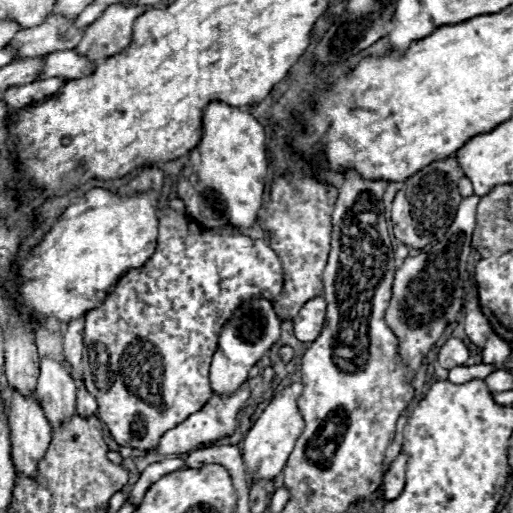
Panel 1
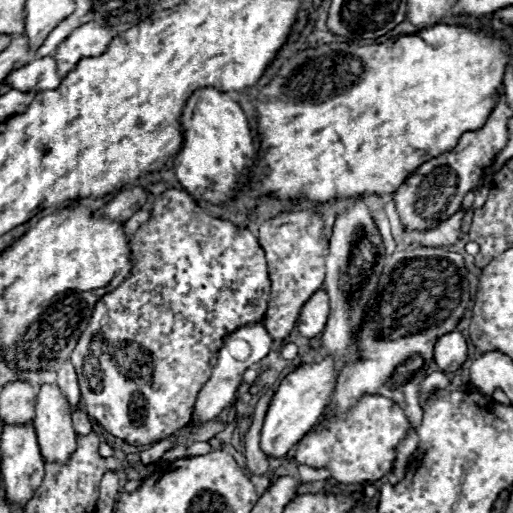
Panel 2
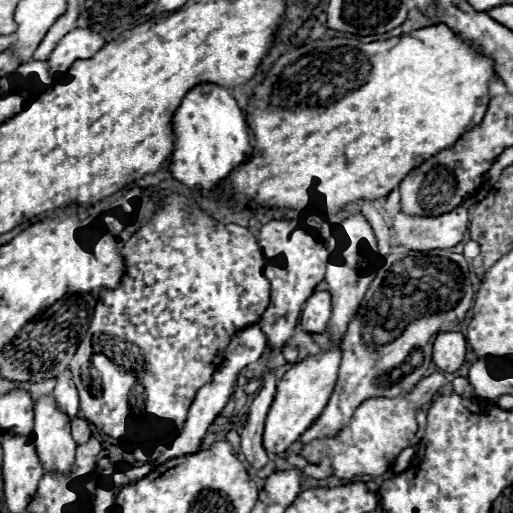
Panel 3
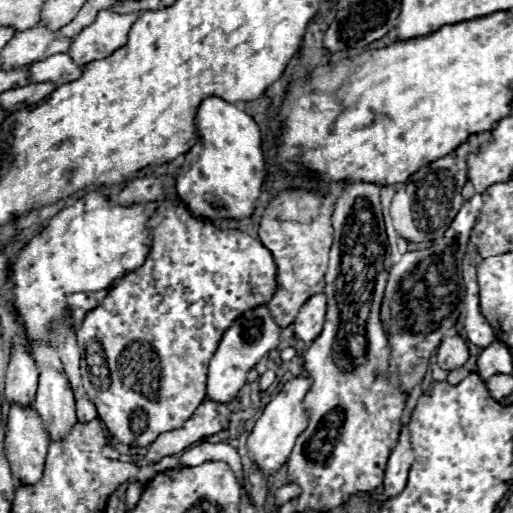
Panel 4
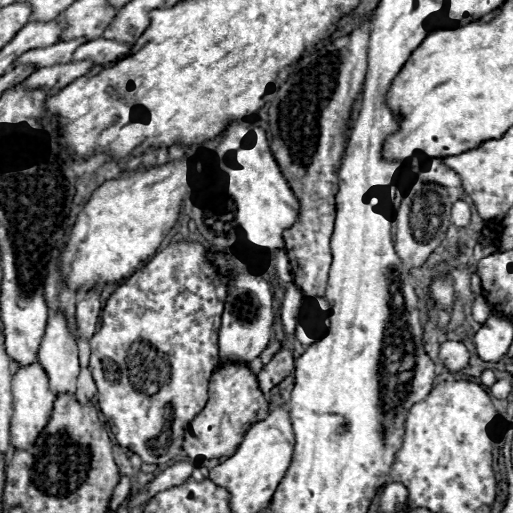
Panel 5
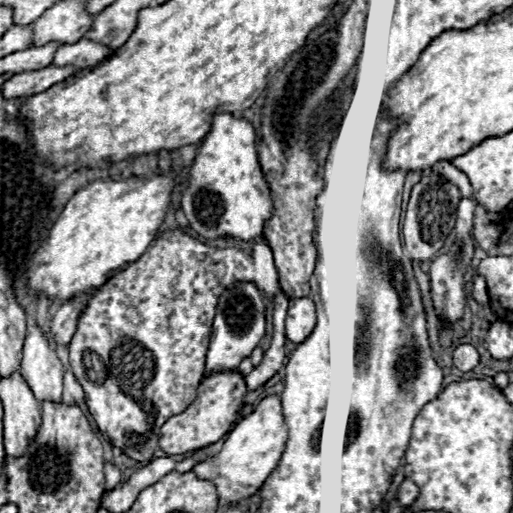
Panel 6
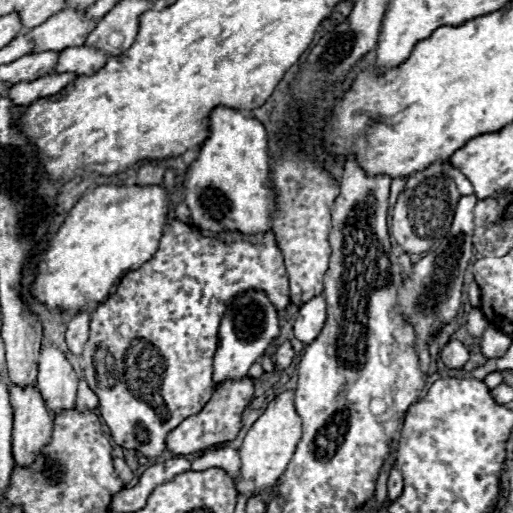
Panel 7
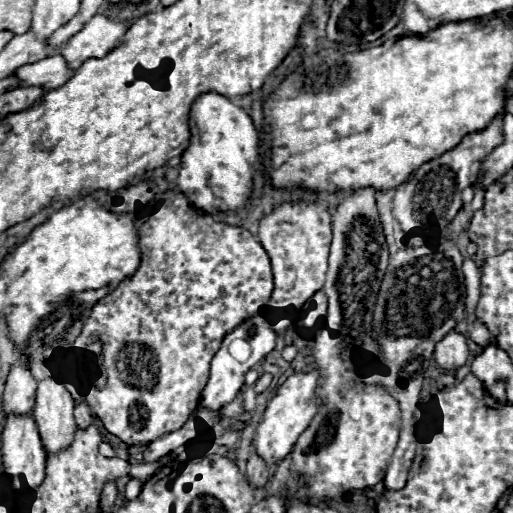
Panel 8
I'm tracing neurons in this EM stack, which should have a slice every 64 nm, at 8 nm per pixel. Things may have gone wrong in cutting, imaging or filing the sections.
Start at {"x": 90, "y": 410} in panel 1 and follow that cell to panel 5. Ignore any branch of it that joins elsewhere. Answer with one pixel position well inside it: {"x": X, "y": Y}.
{"x": 86, "y": 387}

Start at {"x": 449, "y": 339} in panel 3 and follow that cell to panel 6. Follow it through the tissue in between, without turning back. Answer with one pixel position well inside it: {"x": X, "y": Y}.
{"x": 466, "y": 357}

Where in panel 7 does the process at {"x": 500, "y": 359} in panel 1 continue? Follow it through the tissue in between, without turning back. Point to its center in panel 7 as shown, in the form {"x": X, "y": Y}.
{"x": 494, "y": 344}

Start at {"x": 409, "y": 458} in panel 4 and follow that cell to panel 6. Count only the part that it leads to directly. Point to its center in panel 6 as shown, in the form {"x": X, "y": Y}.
{"x": 409, "y": 492}

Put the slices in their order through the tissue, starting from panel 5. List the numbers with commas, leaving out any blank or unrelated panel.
5, 6, 7, 1, 4, 8, 2, 3

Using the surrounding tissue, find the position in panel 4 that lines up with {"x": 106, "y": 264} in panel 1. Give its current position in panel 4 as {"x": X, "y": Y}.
{"x": 106, "y": 264}

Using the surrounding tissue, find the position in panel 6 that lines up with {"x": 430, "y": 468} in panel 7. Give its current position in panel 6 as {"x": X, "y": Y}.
{"x": 445, "y": 470}

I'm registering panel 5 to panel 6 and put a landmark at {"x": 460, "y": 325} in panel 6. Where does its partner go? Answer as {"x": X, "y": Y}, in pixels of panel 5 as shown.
{"x": 451, "y": 324}

